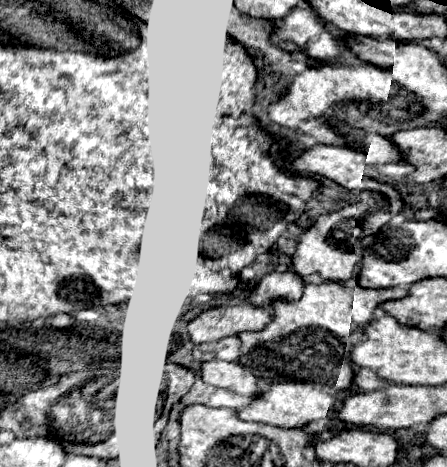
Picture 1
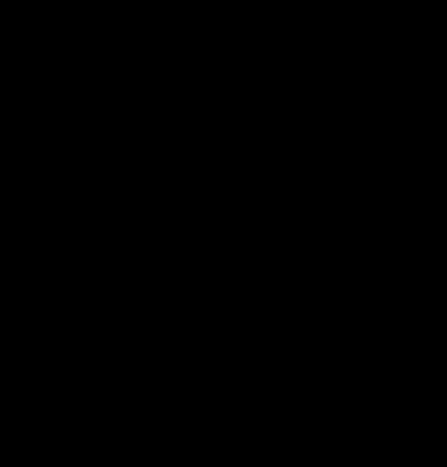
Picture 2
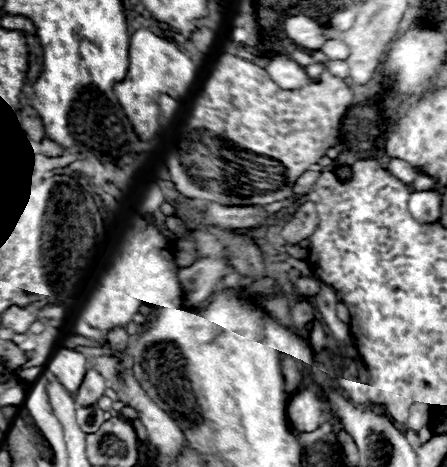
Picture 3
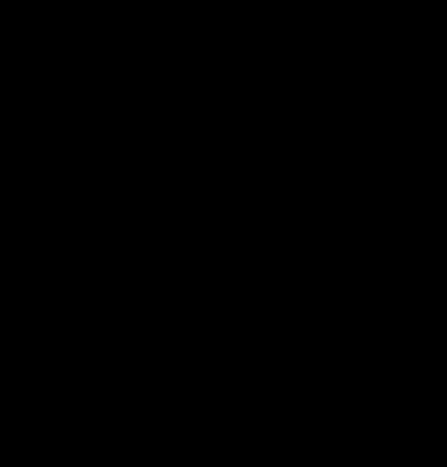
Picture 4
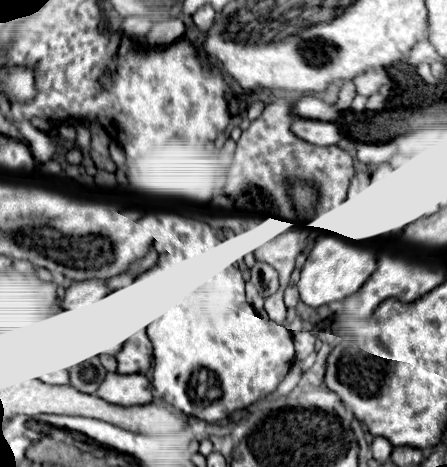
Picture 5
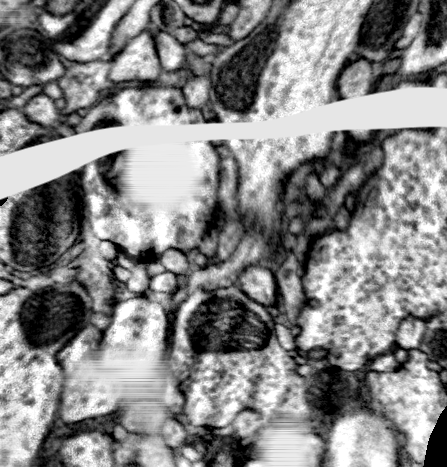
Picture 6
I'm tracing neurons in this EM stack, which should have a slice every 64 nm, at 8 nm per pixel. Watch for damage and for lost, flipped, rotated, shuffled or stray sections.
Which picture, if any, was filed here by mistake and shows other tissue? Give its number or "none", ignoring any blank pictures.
1

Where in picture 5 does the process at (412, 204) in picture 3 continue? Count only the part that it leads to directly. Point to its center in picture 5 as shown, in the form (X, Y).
(139, 27)

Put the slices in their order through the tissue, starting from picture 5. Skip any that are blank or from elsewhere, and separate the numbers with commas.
5, 6, 3

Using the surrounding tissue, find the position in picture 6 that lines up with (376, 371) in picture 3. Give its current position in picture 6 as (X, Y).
(388, 165)

